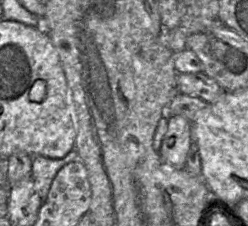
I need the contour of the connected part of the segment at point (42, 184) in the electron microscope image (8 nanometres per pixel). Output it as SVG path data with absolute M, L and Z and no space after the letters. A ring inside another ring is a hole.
M75 148L60 159L52 159L41 155L33 157L31 177L42 202L47 198L51 184L58 171L77 158L78 153Z

